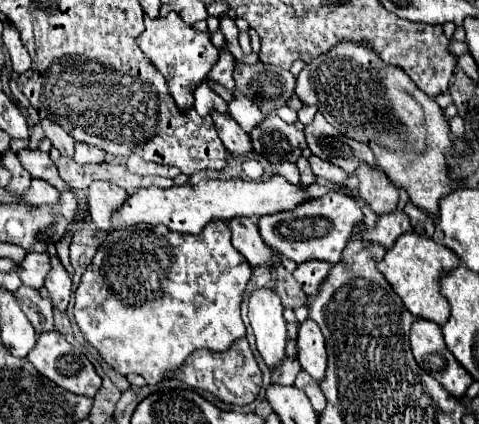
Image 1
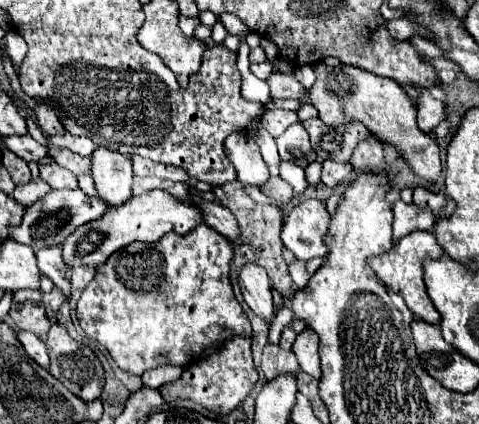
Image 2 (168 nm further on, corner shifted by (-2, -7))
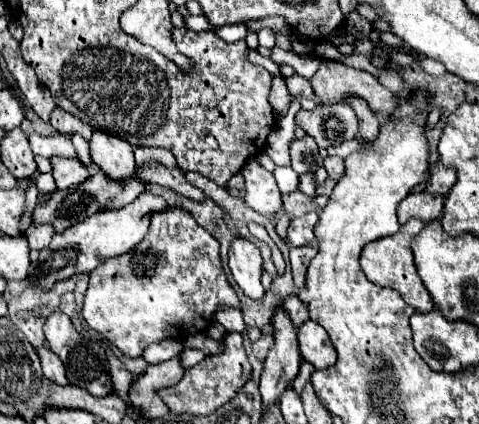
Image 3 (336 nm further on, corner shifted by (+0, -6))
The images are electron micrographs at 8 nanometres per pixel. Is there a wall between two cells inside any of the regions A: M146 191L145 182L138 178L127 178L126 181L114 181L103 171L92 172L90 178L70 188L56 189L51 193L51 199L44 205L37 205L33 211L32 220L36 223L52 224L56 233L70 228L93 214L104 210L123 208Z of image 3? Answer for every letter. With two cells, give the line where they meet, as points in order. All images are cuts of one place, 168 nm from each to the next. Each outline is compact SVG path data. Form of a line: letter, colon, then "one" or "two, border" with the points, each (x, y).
A: one

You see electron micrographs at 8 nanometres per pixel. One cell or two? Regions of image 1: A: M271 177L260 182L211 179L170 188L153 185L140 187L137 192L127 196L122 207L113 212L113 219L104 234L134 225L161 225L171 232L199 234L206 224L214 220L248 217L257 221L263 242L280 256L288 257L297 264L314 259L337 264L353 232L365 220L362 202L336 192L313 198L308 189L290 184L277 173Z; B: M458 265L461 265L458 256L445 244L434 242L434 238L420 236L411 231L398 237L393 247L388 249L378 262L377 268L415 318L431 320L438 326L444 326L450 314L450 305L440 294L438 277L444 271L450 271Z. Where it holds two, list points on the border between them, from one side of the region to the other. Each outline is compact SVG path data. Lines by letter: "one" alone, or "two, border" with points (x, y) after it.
A: two, border (311, 198), (288, 210), (262, 215), (256, 220)
B: one

